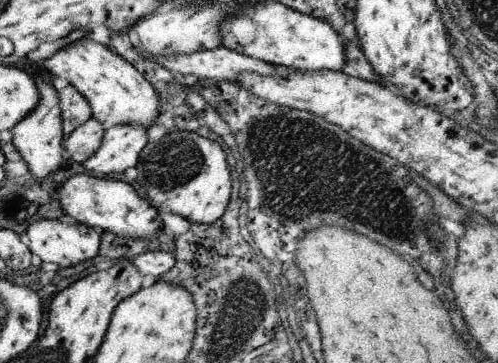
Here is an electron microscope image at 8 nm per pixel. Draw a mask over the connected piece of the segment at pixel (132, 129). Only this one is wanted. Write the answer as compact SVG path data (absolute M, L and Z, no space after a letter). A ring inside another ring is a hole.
M107 126L103 146L99 146L99 150L91 158L87 158L87 162L81 162L79 166L83 166L87 174L91 172L99 174L99 178L113 176L113 174L125 174L127 168L135 168L139 152L143 150L147 142L149 142L149 136L143 126Z

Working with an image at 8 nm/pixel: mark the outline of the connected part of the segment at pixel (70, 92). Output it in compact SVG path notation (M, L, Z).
M71 84L59 90L59 104L63 116L63 134L71 134L71 130L79 130L83 122L91 122L91 106L83 98L83 94L77 92Z

